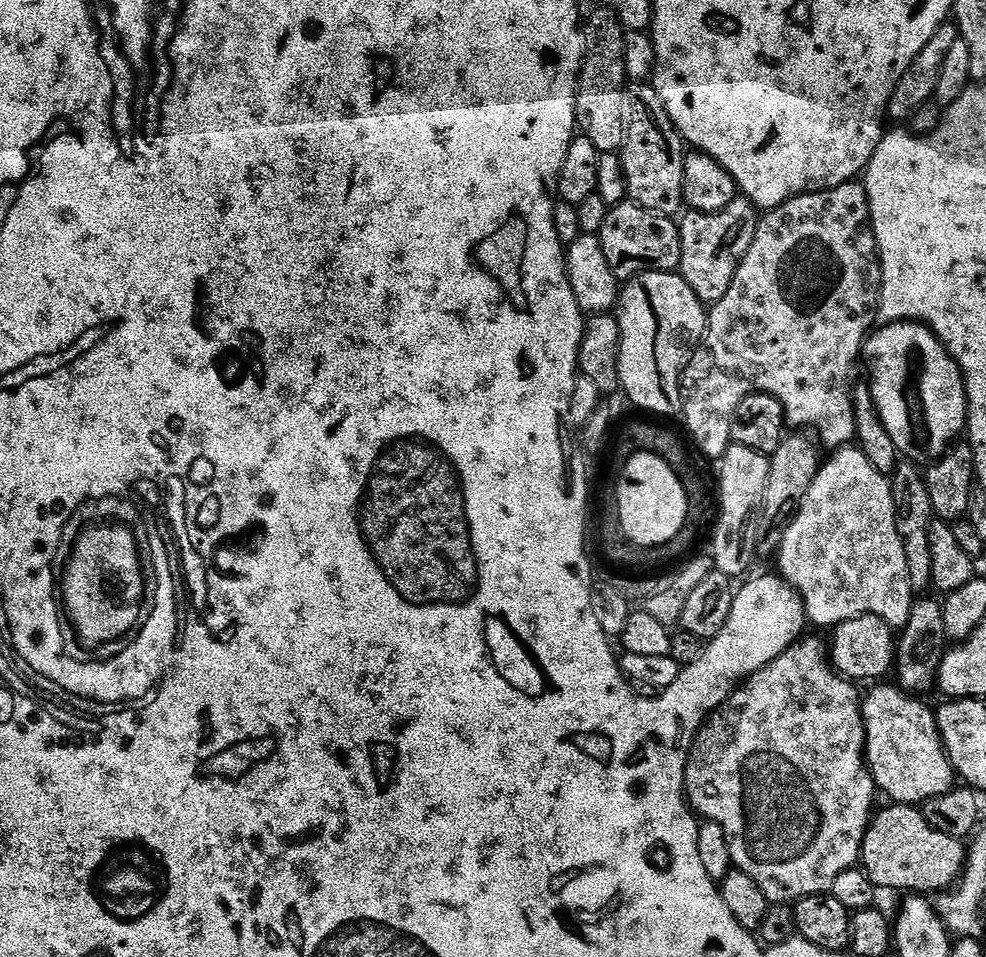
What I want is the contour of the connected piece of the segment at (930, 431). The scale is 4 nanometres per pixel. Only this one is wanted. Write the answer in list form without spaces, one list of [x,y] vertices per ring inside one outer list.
[[[899,320],[897,324],[885,323],[880,327],[865,340],[862,353],[863,363],[868,363],[872,375],[872,401],[901,457],[912,462],[935,462],[961,439],[968,423],[964,375],[928,325]]]

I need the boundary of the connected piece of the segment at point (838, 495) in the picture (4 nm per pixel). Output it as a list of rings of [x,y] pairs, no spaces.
[[[845,446],[833,451],[829,456],[832,457],[828,461],[825,459],[819,465],[819,472],[814,478],[813,484],[810,486],[804,500],[799,501],[798,507],[794,512],[796,517],[793,518],[792,525],[785,530],[784,537],[779,537],[779,551],[774,556],[774,563],[776,562],[777,566],[780,567],[778,569],[779,575],[804,599],[804,614],[811,623],[813,620],[814,623],[831,629],[833,626],[841,624],[843,620],[853,620],[859,616],[877,616],[882,618],[893,630],[902,630],[910,618],[914,590],[908,581],[906,550],[902,546],[902,538],[898,534],[898,526],[896,525],[896,507],[892,497],[891,479],[883,476],[878,470],[874,470],[874,466],[870,466],[870,458],[866,458],[866,454],[861,452],[859,447]]]

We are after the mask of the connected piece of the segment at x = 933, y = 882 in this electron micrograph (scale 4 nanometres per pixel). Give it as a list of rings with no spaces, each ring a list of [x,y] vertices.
[[[889,803],[887,807],[881,812],[879,809],[868,823],[866,838],[860,851],[862,867],[876,883],[877,889],[893,888],[899,894],[944,894],[955,888],[966,867],[965,841],[950,834],[942,834],[942,830],[934,830],[934,826],[926,822],[919,807],[893,803]]]

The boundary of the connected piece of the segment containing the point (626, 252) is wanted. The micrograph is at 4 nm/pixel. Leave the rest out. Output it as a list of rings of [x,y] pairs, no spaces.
[[[625,202],[611,205],[598,234],[606,262],[617,280],[627,282],[644,272],[676,272],[682,258],[680,225],[673,217],[646,210],[640,204]]]

